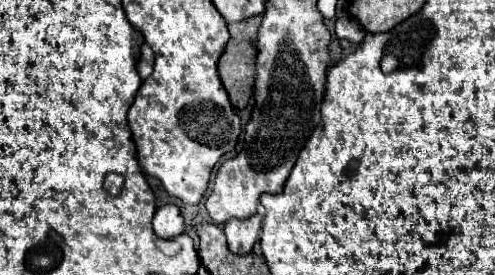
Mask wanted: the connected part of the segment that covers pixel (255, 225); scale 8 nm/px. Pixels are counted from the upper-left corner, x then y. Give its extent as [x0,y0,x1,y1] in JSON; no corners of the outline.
[224,214,262,254]

